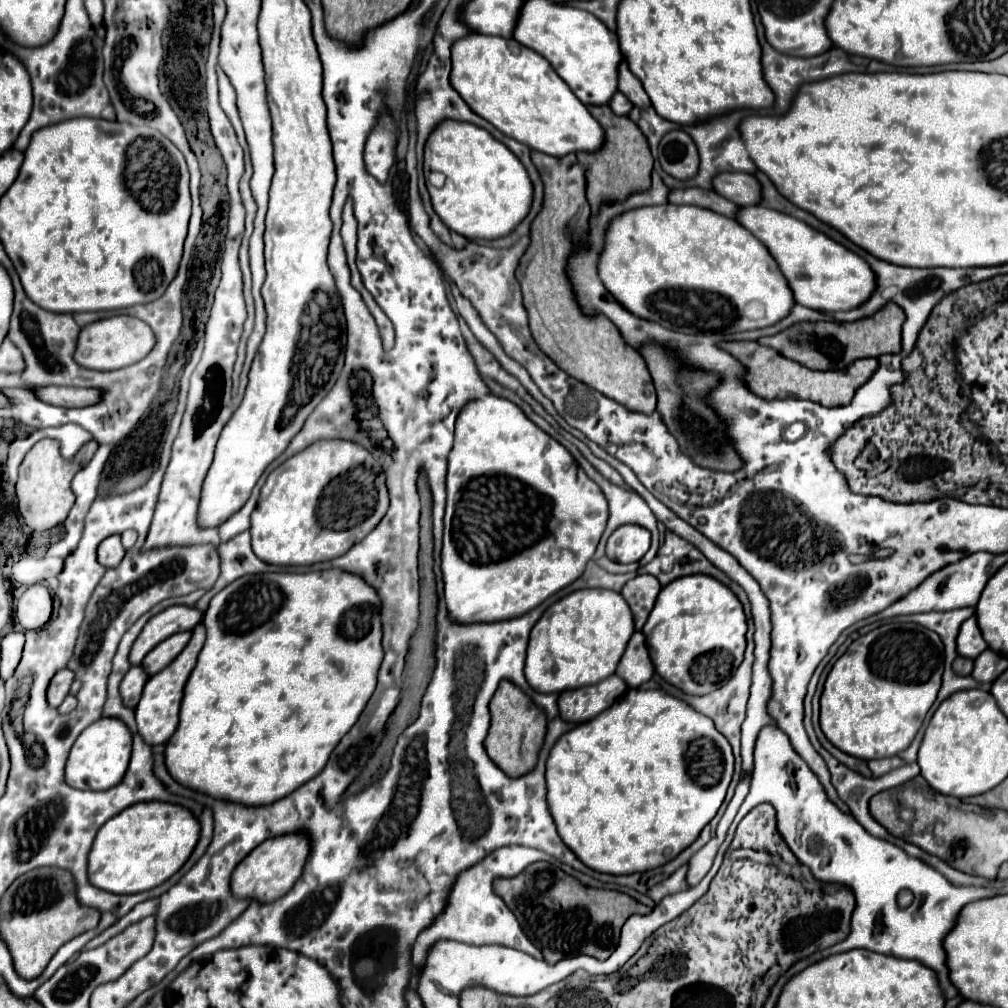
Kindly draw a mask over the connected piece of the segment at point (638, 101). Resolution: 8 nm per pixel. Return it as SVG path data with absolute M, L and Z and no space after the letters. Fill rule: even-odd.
M622 62L620 64L620 70L618 70L618 80L620 80L620 84L618 84L618 90L634 104L634 106L638 106L640 110L644 110L644 108L650 108L652 104L650 104L650 98L646 96L646 92L644 92L644 88L642 88L642 84L640 84L640 80L628 70L628 64L626 62Z

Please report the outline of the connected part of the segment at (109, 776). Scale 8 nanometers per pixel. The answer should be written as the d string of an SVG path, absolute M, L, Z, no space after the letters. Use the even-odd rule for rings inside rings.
M100 718L90 724L74 742L66 762L66 784L78 790L108 790L122 780L128 768L130 752L132 736L126 724L118 718Z

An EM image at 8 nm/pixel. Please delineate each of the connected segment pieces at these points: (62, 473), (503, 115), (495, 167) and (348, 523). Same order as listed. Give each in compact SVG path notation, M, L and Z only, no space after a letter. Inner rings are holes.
M40 440L26 454L26 458L18 470L16 496L18 496L18 512L32 530L44 532L44 530L50 530L50 528L54 528L66 520L66 516L74 504L74 494L70 490L70 482L76 476L76 472L82 470L84 464L92 460L96 450L98 450L98 442L90 440L88 444L84 444L84 448L72 460L66 460L60 456L58 442Z
M470 34L452 46L452 86L464 98L464 102L484 120L488 120L494 128L508 134L510 138L530 146L532 150L550 154L550 156L566 156L576 152L598 152L606 142L604 128L598 120L588 112L588 108L574 96L568 84L554 72L546 58L538 52L522 46L516 40L506 40L500 36L484 36Z
M442 122L425 144L423 167L434 212L450 230L466 238L508 236L530 212L534 188L526 168L502 142L474 124Z
M324 440L292 456L270 472L266 484L262 486L258 506L250 516L254 554L262 562L274 566L312 566L346 554L376 528L388 510L388 492L380 470L380 464L368 450L348 440Z

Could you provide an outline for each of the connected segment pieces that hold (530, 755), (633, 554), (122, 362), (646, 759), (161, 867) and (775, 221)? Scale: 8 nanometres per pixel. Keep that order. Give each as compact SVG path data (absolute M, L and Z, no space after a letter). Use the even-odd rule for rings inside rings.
M502 680L494 698L492 698L492 702L490 702L490 714L492 714L492 724L490 724L488 738L484 742L488 756L510 778L530 772L536 764L538 750L540 750L540 746L544 742L544 736L546 736L546 724L548 724L546 712L540 706L532 704L532 698L526 696L514 682ZM532 714L534 714L534 718L532 718Z
M626 524L612 532L606 544L606 556L614 562L638 562L650 548L650 532L638 524Z
M110 316L98 322L92 322L80 330L74 360L80 366L90 370L118 370L142 360L154 346L152 330L138 318L132 316Z
M628 690L620 700L616 700L610 708L600 712L596 718L568 730L558 738L558 742L552 746L550 756L546 760L546 800L548 810L554 818L554 824L558 828L558 834L562 842L592 870L606 872L606 874L634 874L634 872L646 872L664 866L672 858L676 858L684 848L688 848L702 828L716 816L720 804L724 802L728 784L732 780L734 772L734 756L728 740L714 728L714 722L702 714L698 714L694 708L690 708L686 702L668 696L660 690Z
M142 802L110 818L96 834L88 854L88 880L92 886L114 894L152 890L176 874L192 854L200 824L190 810L166 802Z
M764 206L742 208L738 222L774 254L798 304L820 312L844 312L862 306L874 294L876 274L870 264L856 252L810 228L806 222Z

